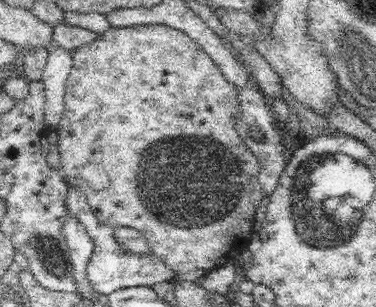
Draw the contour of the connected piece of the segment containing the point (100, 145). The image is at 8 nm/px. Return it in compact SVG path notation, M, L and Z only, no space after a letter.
M164 24L110 27L94 42L74 49L71 56L73 65L65 84L65 110L61 122L56 126L58 136L56 146L59 150L61 169L69 184L87 198L91 211L101 223L114 228L132 227L139 230L148 241L151 252L175 272L173 282L184 280L196 283L210 271L219 269L228 262L234 262L248 247L254 232L256 208L265 197L260 181L258 181L258 159L244 145L236 131L236 123L240 120L238 119L240 116L238 89L224 78L213 59L198 44L194 43L183 31Z

